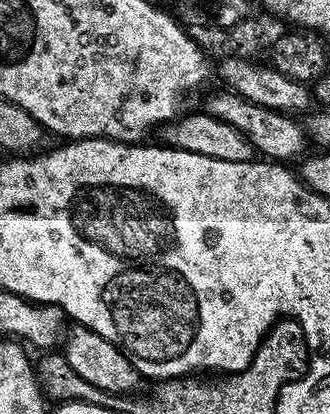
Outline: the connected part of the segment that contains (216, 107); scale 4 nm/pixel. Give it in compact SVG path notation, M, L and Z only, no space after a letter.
M222 91L215 92L208 98L205 111L221 122L229 122L229 126L233 126L233 130L241 130L241 134L245 134L245 138L249 138L252 149L260 157L271 162L291 162L287 160L299 162L308 155L309 137L307 129L300 121L299 124L295 121L298 119L294 115L269 110L265 106L257 106L257 102L249 102L245 98L241 98L236 92Z

